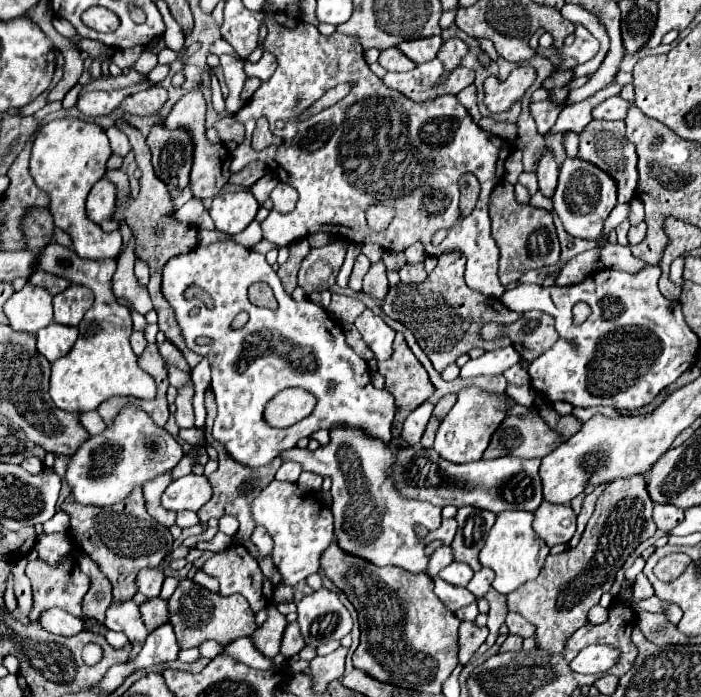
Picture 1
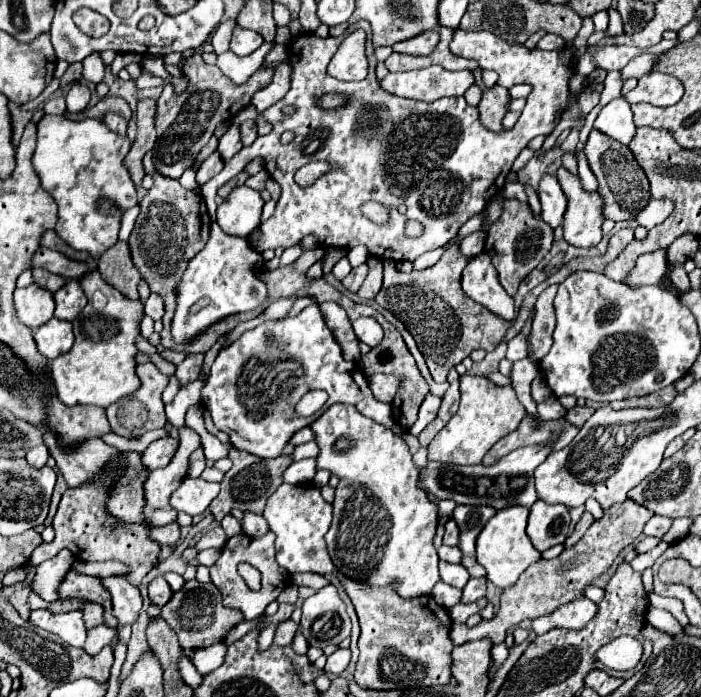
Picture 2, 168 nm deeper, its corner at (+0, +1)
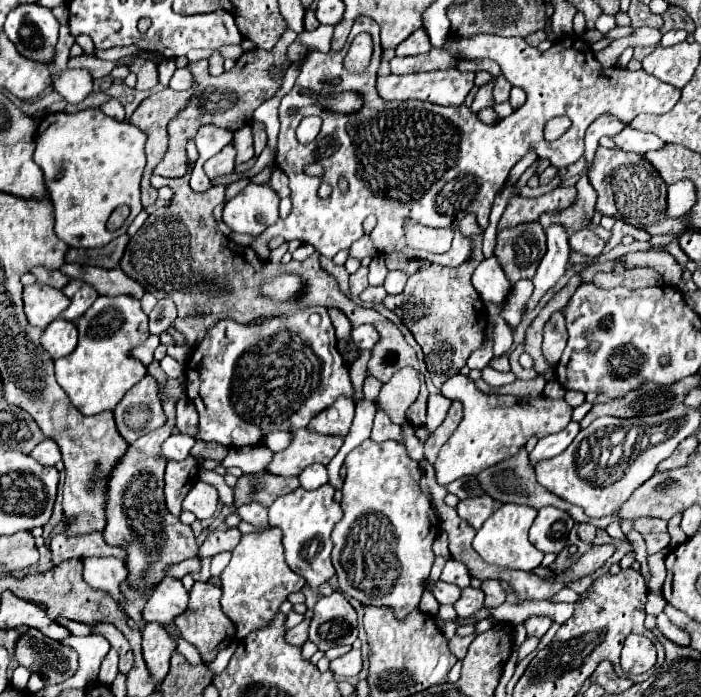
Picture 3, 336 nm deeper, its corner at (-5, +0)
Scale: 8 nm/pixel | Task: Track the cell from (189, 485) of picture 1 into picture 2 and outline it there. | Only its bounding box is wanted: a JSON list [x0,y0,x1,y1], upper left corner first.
[171,478,219,514]

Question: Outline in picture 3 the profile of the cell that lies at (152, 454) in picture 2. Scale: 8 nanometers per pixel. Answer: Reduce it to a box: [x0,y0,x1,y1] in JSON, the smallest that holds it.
[162,433,194,461]

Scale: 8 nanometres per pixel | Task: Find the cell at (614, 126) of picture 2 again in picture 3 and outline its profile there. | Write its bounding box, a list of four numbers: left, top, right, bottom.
[612,127,666,153]

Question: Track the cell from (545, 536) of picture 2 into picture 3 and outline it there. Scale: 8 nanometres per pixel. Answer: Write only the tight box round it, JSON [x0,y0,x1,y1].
[530,507,572,553]

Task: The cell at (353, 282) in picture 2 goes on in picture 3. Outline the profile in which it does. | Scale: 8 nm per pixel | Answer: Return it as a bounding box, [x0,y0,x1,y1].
[350,267,368,295]

